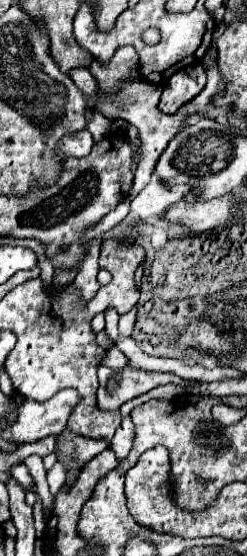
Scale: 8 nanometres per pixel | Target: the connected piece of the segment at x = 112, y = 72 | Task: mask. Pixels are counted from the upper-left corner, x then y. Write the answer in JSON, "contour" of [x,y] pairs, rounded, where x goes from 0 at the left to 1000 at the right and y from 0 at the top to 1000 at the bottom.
{"contour":[[[494,81],[486,88],[470,88],[470,95],[453,99],[453,106],[437,113],[413,110],[372,110],[364,128],[372,135],[397,142],[405,164],[413,171],[445,171],[478,153],[470,146],[510,146],[526,135],[526,124],[559,117],[559,95],[551,88],[534,88],[534,81]]]}

